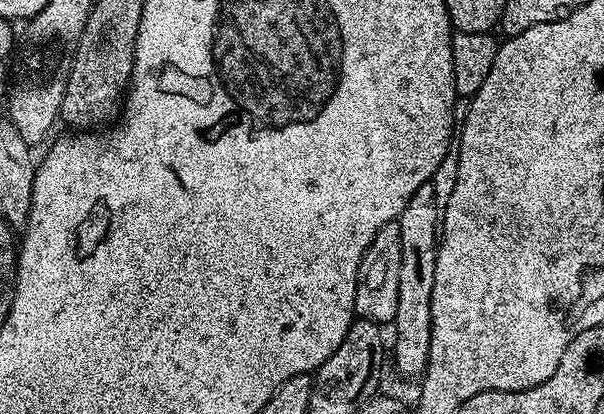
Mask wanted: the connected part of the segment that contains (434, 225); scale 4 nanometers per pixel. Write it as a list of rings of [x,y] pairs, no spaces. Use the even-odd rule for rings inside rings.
[[[427,182],[408,198],[408,206],[398,216],[400,226],[400,294],[396,302],[394,331],[394,368],[402,376],[421,377],[426,370],[428,350],[432,342],[432,282],[436,278],[437,247],[440,243],[440,205],[436,202],[433,183]]]

